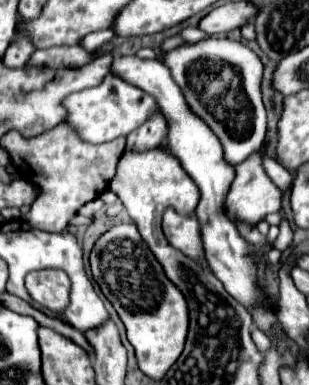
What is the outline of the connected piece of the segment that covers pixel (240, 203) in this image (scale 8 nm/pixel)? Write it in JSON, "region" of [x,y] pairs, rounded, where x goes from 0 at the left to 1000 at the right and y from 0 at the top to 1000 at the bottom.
{"region":[[[854,384],[835,390],[828,400],[809,400],[783,426],[764,431],[764,462],[731,514],[731,556],[744,571],[790,571],[809,582],[835,582],[848,566],[861,566],[861,556],[906,551],[913,499],[861,452],[848,431],[848,405],[854,405]]]}

